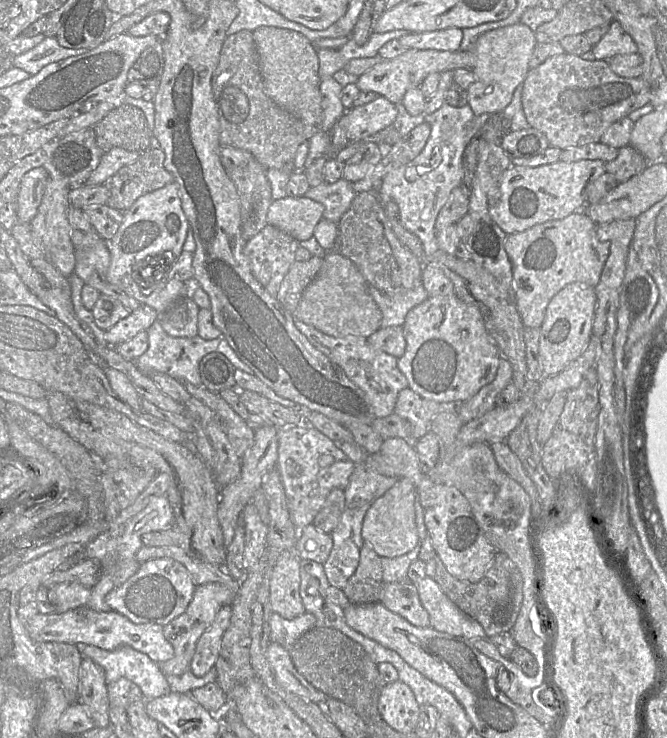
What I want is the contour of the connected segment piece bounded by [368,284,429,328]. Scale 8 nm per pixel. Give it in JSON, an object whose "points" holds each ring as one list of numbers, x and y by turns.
{"points":[[418,284,403,293,394,295,384,294,370,285,368,285,368,291,382,312,380,328,402,327,407,313,429,297,423,284]]}

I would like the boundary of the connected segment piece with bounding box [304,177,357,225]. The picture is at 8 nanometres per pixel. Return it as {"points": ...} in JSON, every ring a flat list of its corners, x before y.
{"points":[[342,177,332,184,323,182,319,186,310,187,304,197,321,203,324,206,323,218,338,225,356,194,352,183]]}

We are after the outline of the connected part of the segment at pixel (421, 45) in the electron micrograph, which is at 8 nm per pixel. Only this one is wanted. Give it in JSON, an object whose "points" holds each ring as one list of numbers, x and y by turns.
{"points":[[449,27,431,32,411,32,398,40,406,49,433,49,440,51,457,51,463,38,461,28]]}

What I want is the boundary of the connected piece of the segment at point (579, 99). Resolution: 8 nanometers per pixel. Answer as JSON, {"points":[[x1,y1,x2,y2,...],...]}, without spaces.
{"points":[[562,53,530,69,523,82,522,107,531,127,544,133,550,146,566,149,600,142,606,130,618,120,650,103,650,91,642,77,624,78,613,72,607,60,584,60,579,55]]}

